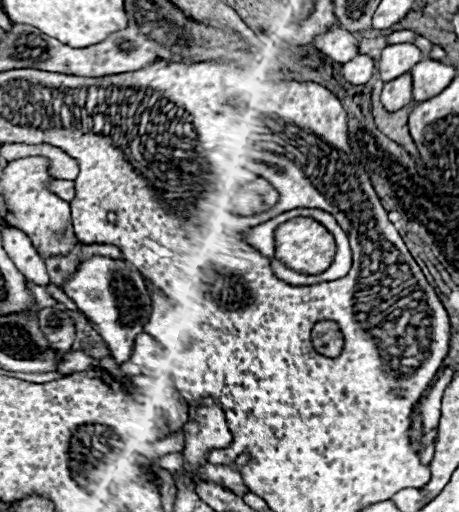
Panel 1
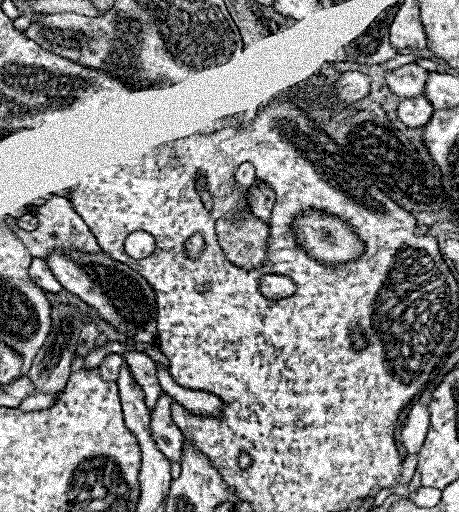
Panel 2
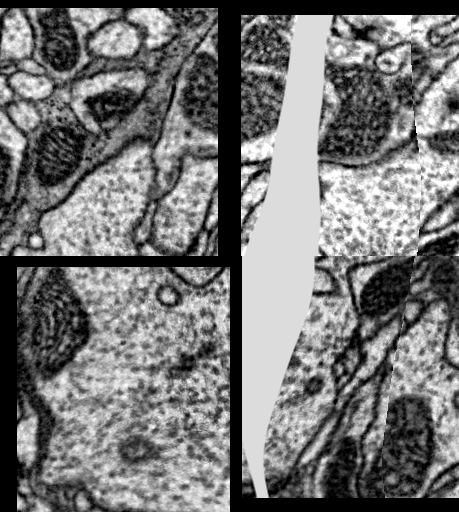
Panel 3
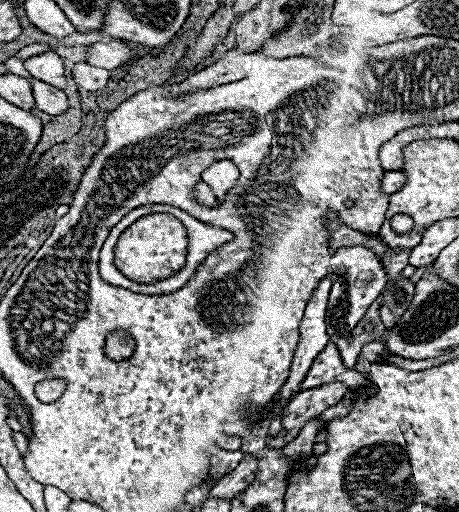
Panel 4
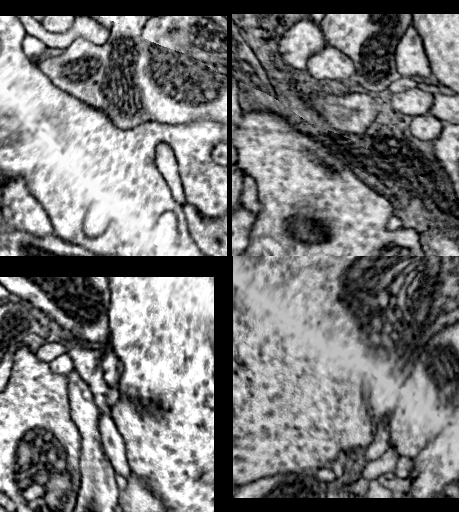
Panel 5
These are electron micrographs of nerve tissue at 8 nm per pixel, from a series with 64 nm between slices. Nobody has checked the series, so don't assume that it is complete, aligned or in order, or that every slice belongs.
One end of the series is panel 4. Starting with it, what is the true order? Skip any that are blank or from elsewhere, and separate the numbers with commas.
4, 1, 2, 5, 3

